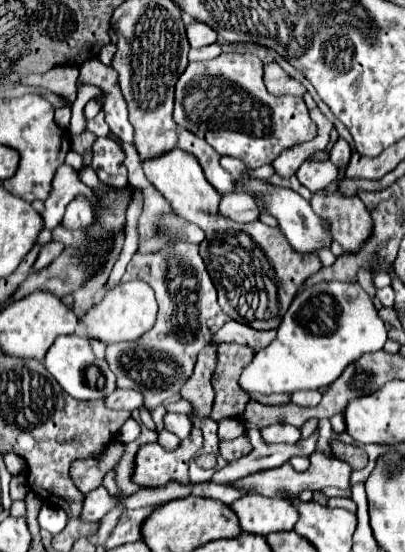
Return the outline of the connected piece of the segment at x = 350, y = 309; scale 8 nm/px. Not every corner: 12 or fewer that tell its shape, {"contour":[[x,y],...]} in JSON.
{"contour":[[357,281],[303,289],[243,369],[245,391],[331,385],[383,349]]}

